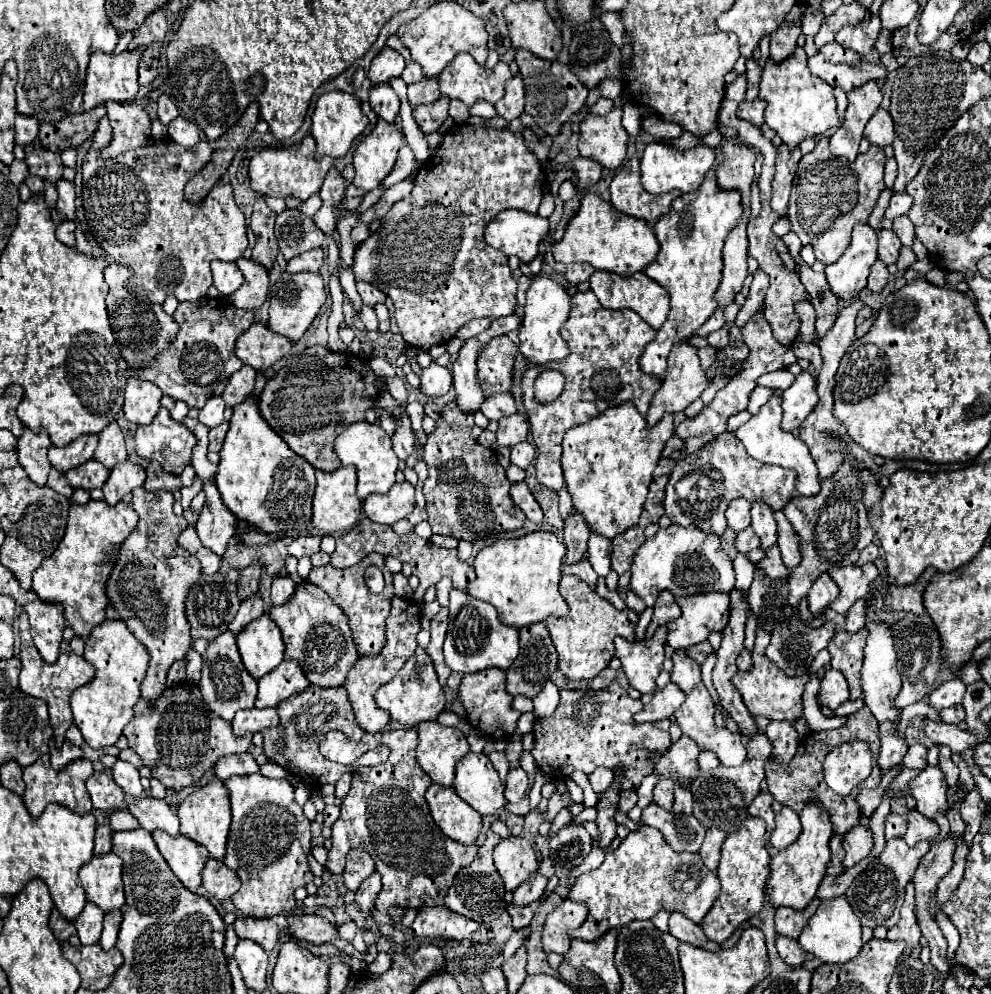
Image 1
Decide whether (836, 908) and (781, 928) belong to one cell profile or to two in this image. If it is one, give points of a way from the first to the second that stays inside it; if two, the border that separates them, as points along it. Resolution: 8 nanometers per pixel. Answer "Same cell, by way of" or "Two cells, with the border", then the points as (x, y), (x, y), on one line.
Two cells, with the border (798, 940), (804, 927), (808, 925), (808, 919), (815, 913), (820, 902)

